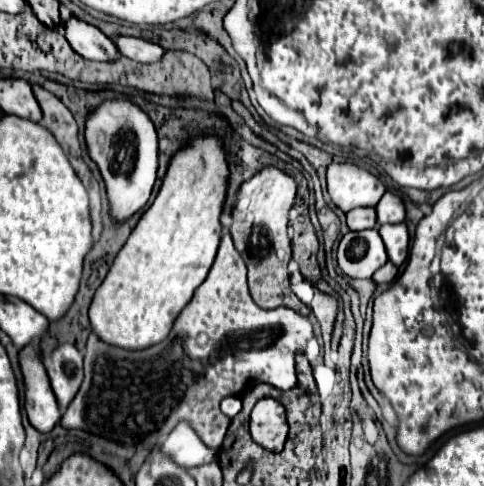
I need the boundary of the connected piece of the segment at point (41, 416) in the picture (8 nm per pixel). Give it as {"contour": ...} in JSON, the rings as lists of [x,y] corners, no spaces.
{"contour":[[[25,347],[19,351],[21,357],[21,369],[27,385],[25,393],[25,409],[29,423],[39,431],[39,433],[49,433],[61,419],[57,399],[51,391],[49,377],[45,373],[45,367],[39,359],[39,353],[35,357],[29,357],[31,347]]]}

